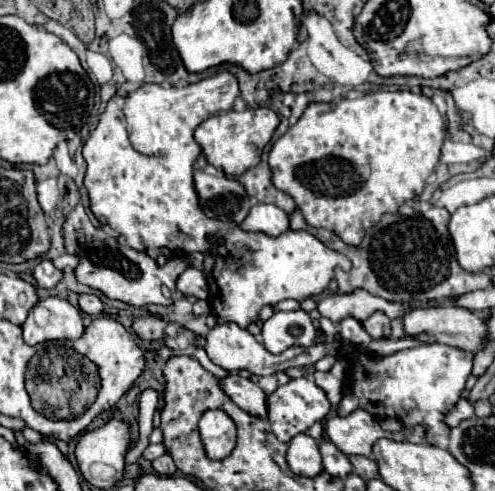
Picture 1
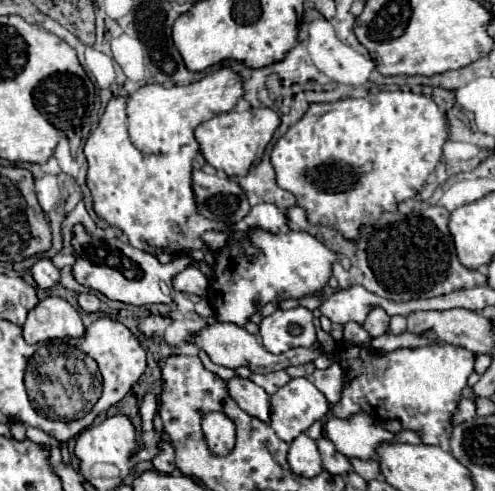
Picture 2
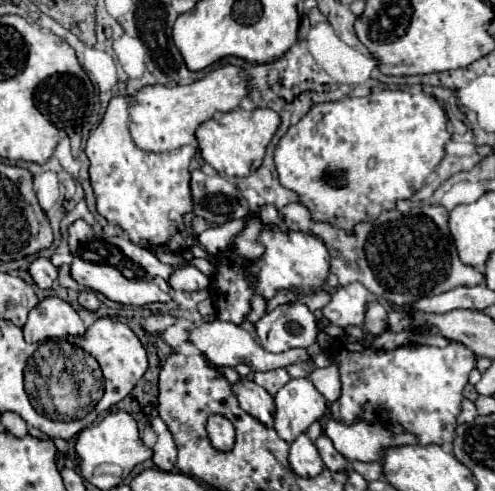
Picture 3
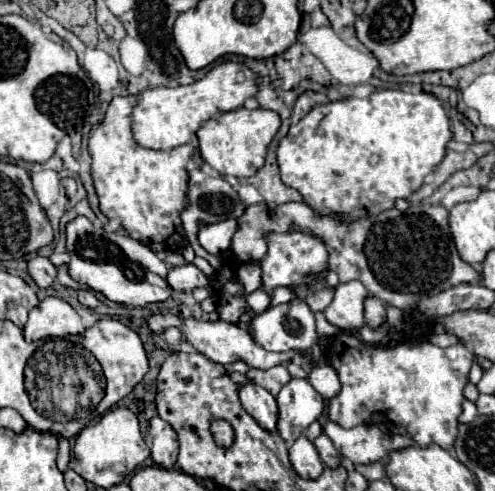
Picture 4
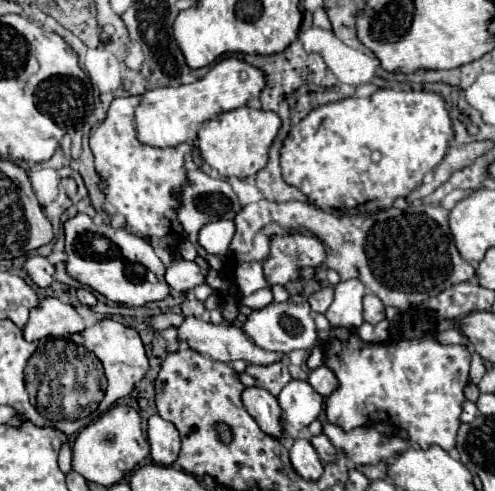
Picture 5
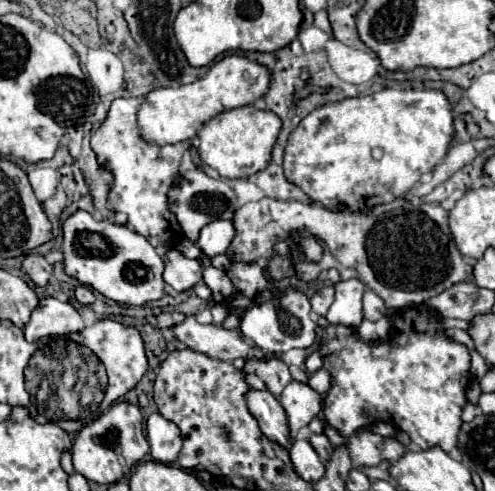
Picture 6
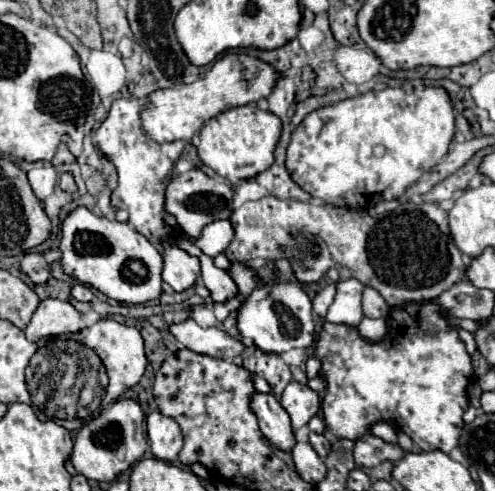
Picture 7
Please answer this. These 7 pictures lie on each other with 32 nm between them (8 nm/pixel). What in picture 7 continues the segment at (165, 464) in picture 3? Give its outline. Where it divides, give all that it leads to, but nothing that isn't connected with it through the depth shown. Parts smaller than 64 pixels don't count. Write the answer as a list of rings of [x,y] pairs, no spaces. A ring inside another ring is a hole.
[[[152,412],[148,416],[146,434],[148,434],[154,458],[164,460],[164,462],[174,462],[178,458],[178,452],[182,448],[182,432],[180,432],[180,426],[172,418],[160,412]]]

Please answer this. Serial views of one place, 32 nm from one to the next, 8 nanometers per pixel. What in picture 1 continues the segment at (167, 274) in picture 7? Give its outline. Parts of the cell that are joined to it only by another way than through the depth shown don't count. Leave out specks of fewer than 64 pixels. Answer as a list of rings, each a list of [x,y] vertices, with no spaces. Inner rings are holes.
[[[188,266],[178,282],[176,282],[176,288],[178,292],[182,292],[184,296],[194,296],[198,300],[206,300],[208,298],[208,284],[206,284],[206,278],[202,274],[202,270],[194,268],[194,266]]]

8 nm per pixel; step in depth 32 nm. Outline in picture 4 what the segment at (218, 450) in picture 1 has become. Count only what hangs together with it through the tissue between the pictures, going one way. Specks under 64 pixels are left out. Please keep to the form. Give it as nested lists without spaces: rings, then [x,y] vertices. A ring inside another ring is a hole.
[[[218,418],[212,420],[210,422],[210,432],[212,432],[212,436],[214,436],[218,446],[222,446],[222,448],[230,448],[232,446],[234,430],[232,430],[232,426],[226,420],[218,420]]]

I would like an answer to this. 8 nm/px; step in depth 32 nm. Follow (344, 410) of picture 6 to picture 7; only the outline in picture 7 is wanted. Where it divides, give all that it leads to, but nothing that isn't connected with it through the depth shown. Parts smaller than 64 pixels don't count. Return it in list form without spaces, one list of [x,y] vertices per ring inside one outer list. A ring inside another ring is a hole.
[[[410,302],[390,310],[390,332],[380,342],[364,340],[356,328],[344,328],[344,324],[324,322],[316,356],[322,360],[322,374],[328,380],[326,396],[322,400],[322,412],[328,430],[340,438],[364,436],[372,424],[384,420],[406,432],[412,442],[422,450],[442,450],[450,452],[458,446],[458,438],[464,426],[462,414],[468,408],[466,388],[474,380],[470,354],[464,342],[458,338],[456,330],[448,326],[446,316],[434,302]]]

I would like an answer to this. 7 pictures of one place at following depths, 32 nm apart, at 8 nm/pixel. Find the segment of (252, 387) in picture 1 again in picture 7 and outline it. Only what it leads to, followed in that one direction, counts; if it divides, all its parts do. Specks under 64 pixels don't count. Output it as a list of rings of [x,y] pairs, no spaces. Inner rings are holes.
[[[254,392],[250,396],[250,410],[256,414],[260,422],[260,430],[268,438],[268,442],[278,446],[280,450],[290,452],[292,446],[296,444],[296,438],[294,438],[288,414],[284,412],[276,396]]]

